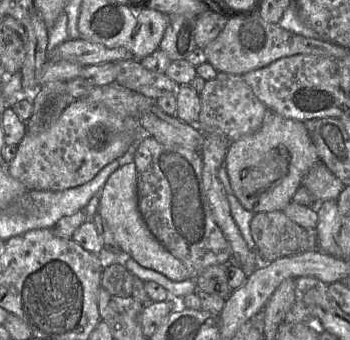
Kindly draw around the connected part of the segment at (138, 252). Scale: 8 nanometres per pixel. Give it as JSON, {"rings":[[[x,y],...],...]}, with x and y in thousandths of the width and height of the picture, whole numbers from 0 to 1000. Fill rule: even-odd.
{"rings":[[[363,476],[323,506],[283,576],[280,624],[323,688],[334,729],[411,788],[440,794],[480,821],[517,829],[543,821],[529,779],[497,756],[437,691],[397,618],[386,479]]]}

